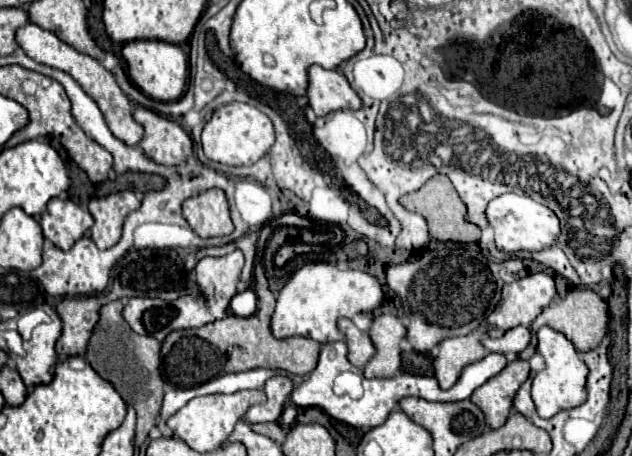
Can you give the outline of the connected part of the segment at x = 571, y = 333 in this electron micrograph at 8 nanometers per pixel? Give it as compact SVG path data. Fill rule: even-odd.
M574 289L562 301L546 307L536 317L536 321L530 327L532 335L536 335L536 331L540 327L544 327L544 325L548 325L554 331L560 331L562 335L566 335L574 343L576 351L580 351L580 353L592 351L592 349L598 347L598 343L606 335L606 329L608 329L608 307L606 307L606 301L600 299L592 289Z

